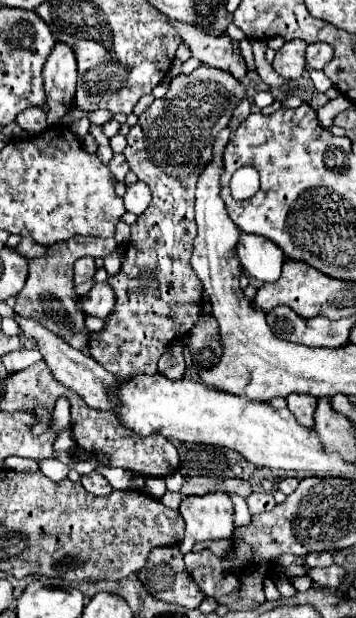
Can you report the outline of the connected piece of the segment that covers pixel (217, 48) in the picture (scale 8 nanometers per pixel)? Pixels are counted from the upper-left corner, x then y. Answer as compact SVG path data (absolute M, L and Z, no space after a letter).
M171 22L171 26L179 32L185 46L191 50L191 56L201 60L207 66L229 70L237 80L243 80L247 74L247 68L243 66L243 60L237 56L237 46L227 36L211 36L201 28L195 28L193 24L179 24Z

